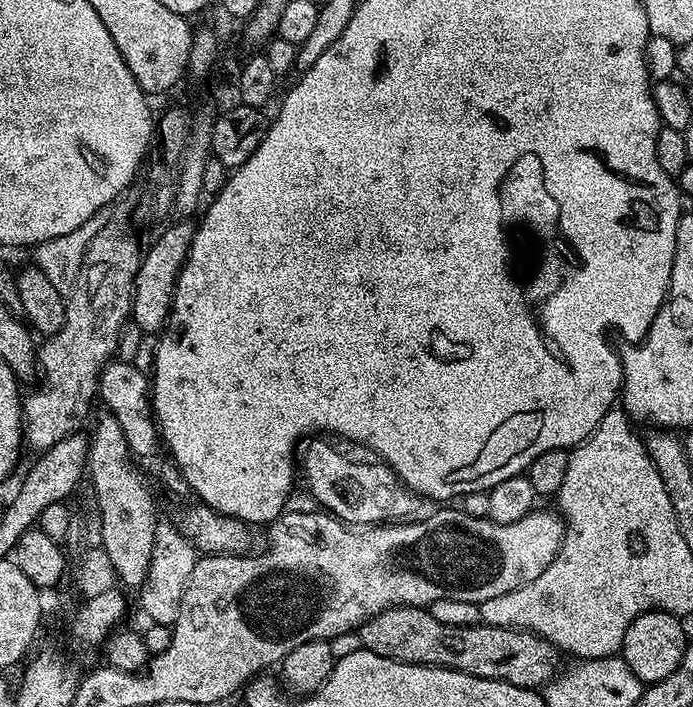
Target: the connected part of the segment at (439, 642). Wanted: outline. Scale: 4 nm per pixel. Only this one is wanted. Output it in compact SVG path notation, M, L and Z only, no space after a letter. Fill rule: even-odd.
M397 606L390 610L382 610L382 614L370 618L359 628L359 636L359 647L374 654L382 654L382 658L431 668L449 668L455 672L470 674L474 678L510 682L510 686L522 686L533 690L543 689L561 667L561 653L549 640L535 636L533 632L526 632L522 628L499 628L483 622L470 626L446 626L446 622L438 622L438 618L434 618L434 614L430 614L424 606Z

